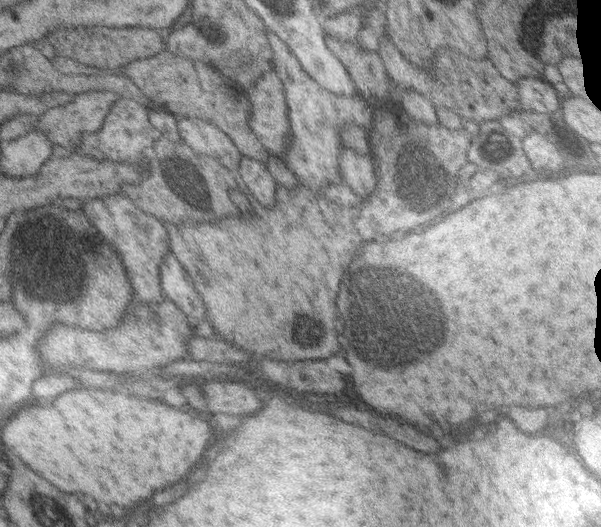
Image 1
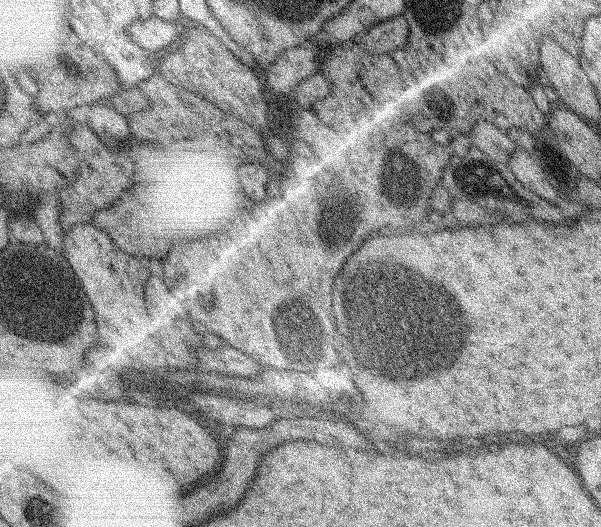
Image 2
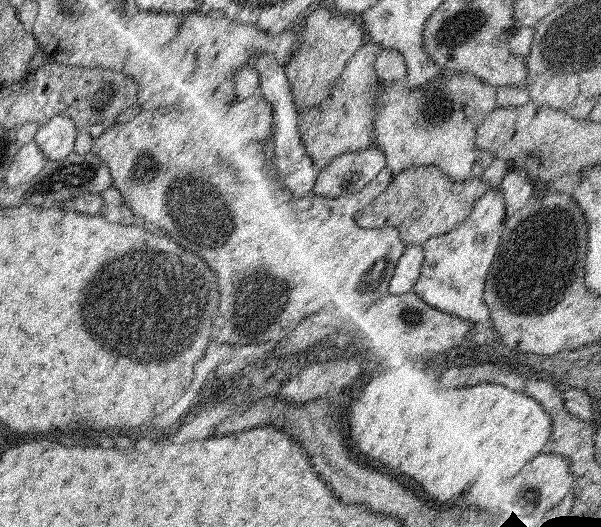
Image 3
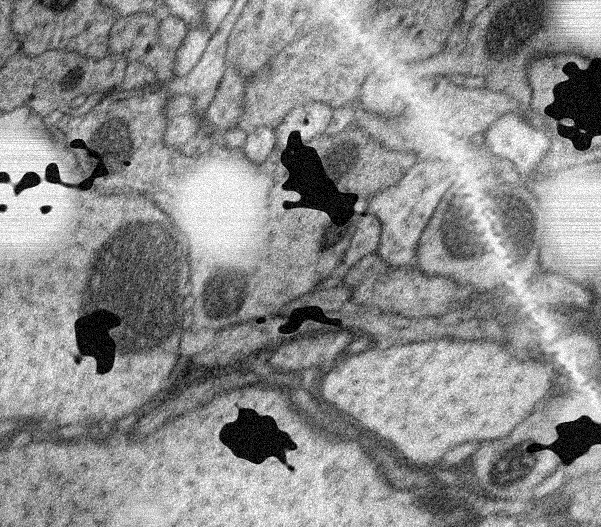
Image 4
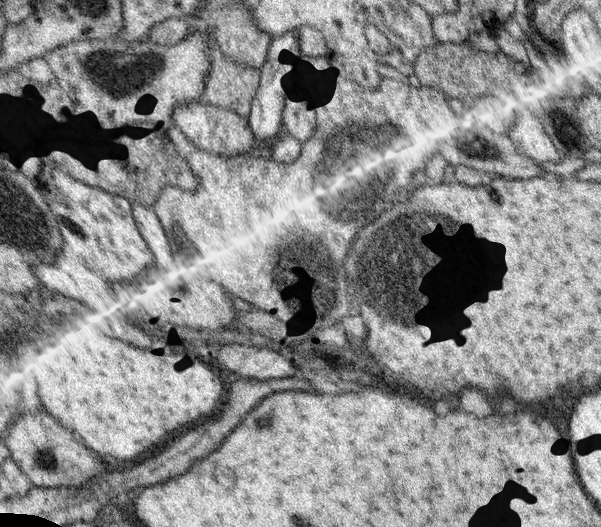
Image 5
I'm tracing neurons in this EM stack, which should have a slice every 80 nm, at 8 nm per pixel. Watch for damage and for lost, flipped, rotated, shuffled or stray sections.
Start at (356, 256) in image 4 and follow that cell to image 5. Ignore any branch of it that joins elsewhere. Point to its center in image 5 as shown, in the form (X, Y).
(155, 235)

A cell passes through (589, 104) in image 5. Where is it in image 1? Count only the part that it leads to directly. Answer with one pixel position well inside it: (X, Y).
(585, 118)

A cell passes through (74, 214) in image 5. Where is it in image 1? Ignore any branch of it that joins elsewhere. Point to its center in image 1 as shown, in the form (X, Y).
(142, 239)

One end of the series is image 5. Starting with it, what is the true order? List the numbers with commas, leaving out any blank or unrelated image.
5, 3, 2, 4, 1

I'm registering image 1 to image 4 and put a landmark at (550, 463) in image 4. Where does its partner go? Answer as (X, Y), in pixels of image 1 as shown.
(21, 519)

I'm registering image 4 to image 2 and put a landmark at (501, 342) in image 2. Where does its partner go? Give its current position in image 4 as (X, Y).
(40, 299)

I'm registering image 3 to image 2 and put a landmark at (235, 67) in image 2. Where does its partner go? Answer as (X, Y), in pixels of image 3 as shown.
(295, 45)

